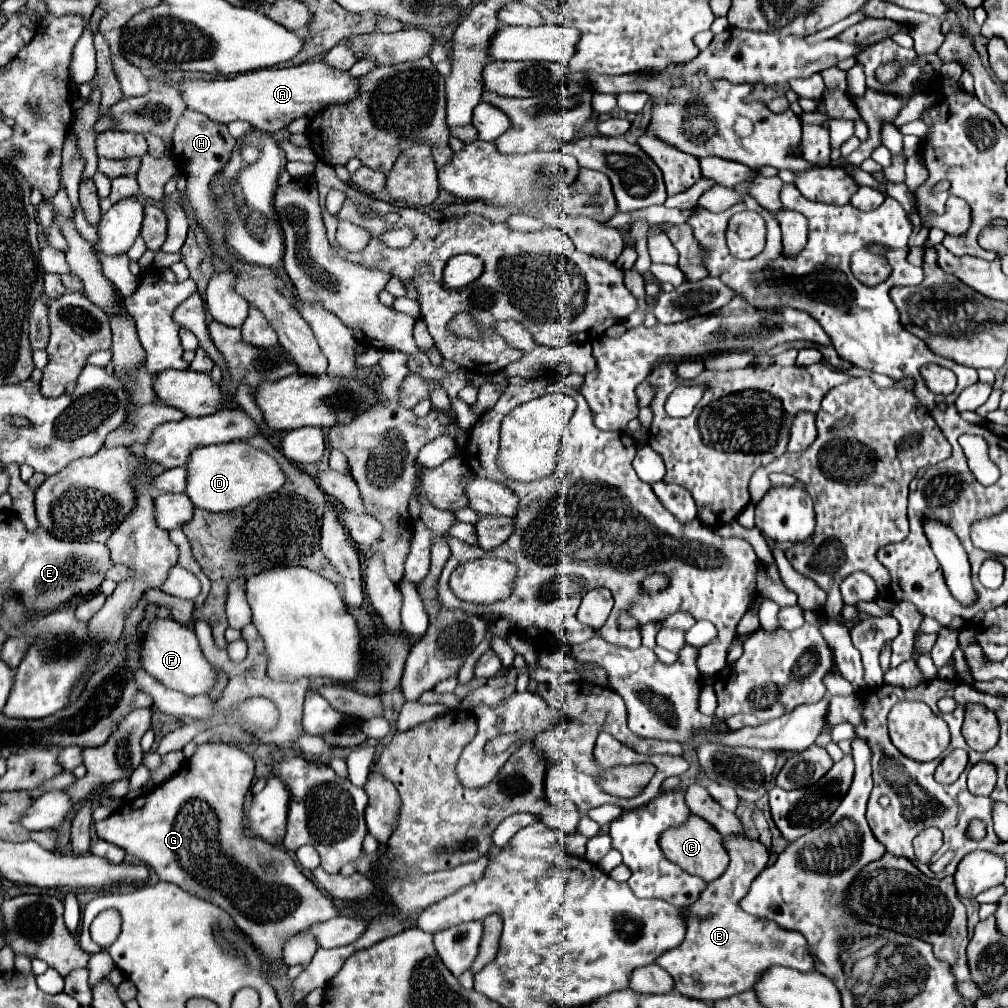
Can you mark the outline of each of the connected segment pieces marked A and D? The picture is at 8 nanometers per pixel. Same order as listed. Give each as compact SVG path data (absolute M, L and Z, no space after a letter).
M305 62L287 68L263 68L235 78L221 78L213 82L185 80L181 82L187 108L207 114L211 120L229 124L233 120L247 120L257 130L275 134L291 120L305 116L311 110L321 110L333 104L349 104L359 94L359 78L347 70L337 70L327 62Z
M247 442L211 444L197 448L189 458L187 472L189 480L185 494L197 508L205 508L209 512L231 512L241 508L269 492L277 492L287 480L275 458Z

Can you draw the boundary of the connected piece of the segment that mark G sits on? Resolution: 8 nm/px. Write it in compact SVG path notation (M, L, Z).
M205 742L183 764L181 772L177 772L171 780L157 786L155 790L123 802L123 806L117 808L117 812L113 812L109 818L95 822L95 832L99 840L111 842L151 866L161 880L173 882L187 892L193 892L195 896L211 900L223 908L267 958L271 976L283 978L287 972L287 966L281 960L283 940L291 934L307 930L317 922L337 918L341 912L337 906L333 906L331 898L327 898L309 878L301 874L287 850L273 848L257 838L243 834L243 800L251 786L253 774L255 762L247 752L227 742Z

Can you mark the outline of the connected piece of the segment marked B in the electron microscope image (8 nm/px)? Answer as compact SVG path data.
M731 834L723 838L723 846L729 854L729 866L717 880L709 882L703 892L703 902L717 902L719 914L709 914L701 920L689 918L685 942L657 960L657 964L673 976L677 992L709 1002L753 990L761 974L773 964L815 972L807 940L799 932L783 930L769 920L753 918L739 908L739 900L749 892L751 882L767 866L769 850L765 844L747 834Z

